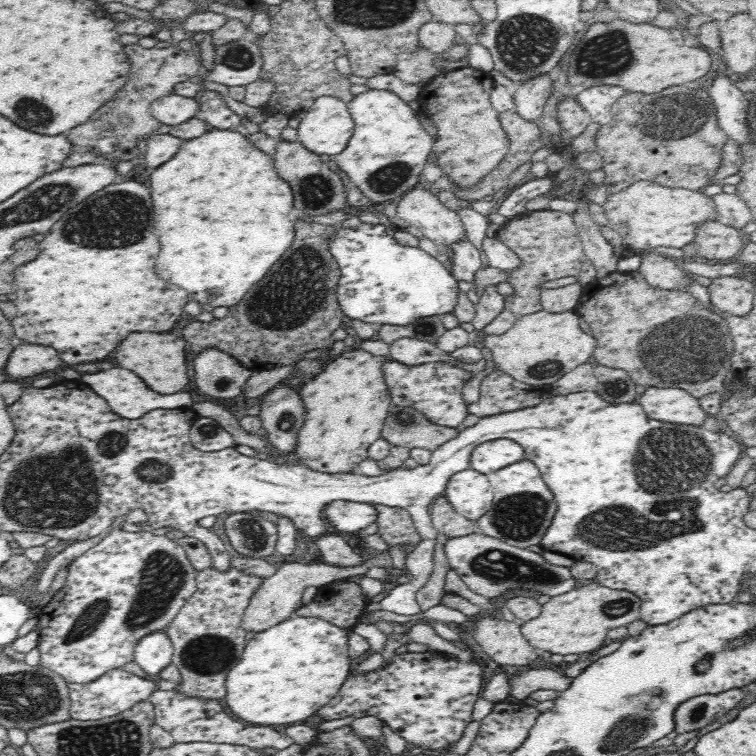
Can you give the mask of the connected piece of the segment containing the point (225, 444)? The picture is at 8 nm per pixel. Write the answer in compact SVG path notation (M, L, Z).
M198 417L190 429L190 441L198 450L216 452L235 447L232 435L214 419Z

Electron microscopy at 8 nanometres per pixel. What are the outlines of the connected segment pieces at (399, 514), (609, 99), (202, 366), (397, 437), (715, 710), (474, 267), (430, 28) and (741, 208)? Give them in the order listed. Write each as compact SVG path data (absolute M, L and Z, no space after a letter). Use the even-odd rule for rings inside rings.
M373 505L377 510L378 534L388 545L408 544L407 554L414 550L415 546L422 542L422 536L418 535L411 514L400 507L384 507Z
M600 85L585 89L576 96L576 101L588 111L593 122L605 125L611 121L611 108L626 94L620 86Z
M206 348L194 358L194 382L199 392L215 399L240 396L251 372L238 359L217 348Z
M420 414L420 426L416 422L412 424L400 424L400 422L386 422L381 437L385 438L391 445L413 448L425 448L436 450L448 440L452 440L459 433L459 428L448 428L426 420Z
M740 688L685 700L675 708L675 731L678 735L706 728L720 716L728 714L744 698Z
M464 238L454 244L454 248L451 255L453 265L450 269L451 274L458 282L466 281L472 283L476 272L482 266L480 252L469 242L468 238Z
M428 20L419 28L419 43L436 55L442 55L456 42L457 36L453 24Z
M720 193L711 196L718 213L717 220L741 230L752 220L750 209L736 193Z

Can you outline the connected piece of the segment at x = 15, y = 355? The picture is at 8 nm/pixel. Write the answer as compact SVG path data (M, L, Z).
M22 342L11 352L3 369L12 381L17 381L52 372L60 368L60 364L62 362L54 348Z

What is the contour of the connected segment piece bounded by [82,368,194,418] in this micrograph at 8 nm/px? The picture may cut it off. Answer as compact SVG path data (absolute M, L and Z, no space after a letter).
M110 368L110 370L102 370L102 372L96 372L96 374L84 374L82 380L94 388L94 392L98 396L102 396L110 408L114 408L114 412L124 418L140 418L144 416L146 412L150 410L156 410L156 408L191 408L194 404L192 400L192 394L188 392L178 392L178 394L158 394L158 392L152 392L144 380L140 380L140 376L136 376L134 372L126 370L126 368Z

